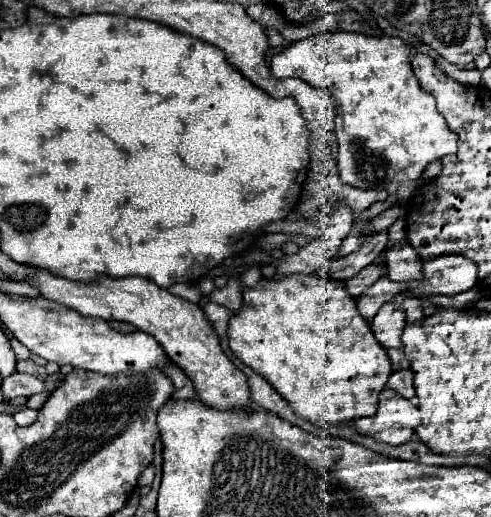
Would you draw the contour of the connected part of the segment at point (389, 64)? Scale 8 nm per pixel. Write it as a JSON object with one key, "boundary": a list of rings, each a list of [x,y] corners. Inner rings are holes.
{"boundary":[[[324,32],[302,38],[272,58],[270,66],[276,78],[296,76],[332,94],[336,106],[336,138],[340,180],[354,188],[400,190],[402,198],[410,198],[424,168],[446,154],[456,152],[458,134],[452,132],[444,116],[436,110],[436,100],[426,94],[410,66],[410,46],[400,38],[368,36],[360,32]]]}

